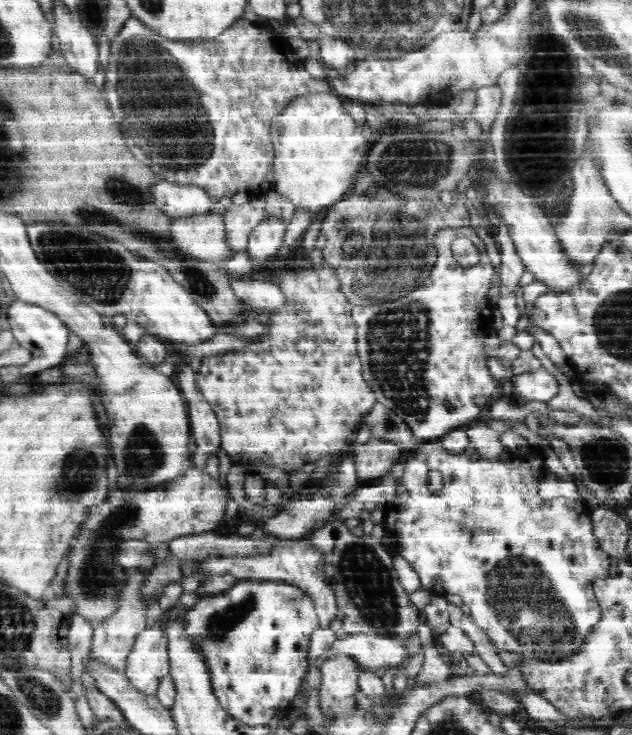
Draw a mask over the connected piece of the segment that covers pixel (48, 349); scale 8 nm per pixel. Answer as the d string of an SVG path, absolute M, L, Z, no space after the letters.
M18 300L8 306L8 324L20 346L34 354L28 364L20 366L22 372L18 376L34 374L36 370L48 370L52 366L61 366L64 363L62 360L66 358L66 352L68 352L66 346L70 342L68 334L71 330L66 328L66 323L57 314L52 314L38 305L34 306L32 303Z

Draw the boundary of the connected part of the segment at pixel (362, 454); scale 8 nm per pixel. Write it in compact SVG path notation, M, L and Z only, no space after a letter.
M370 440L366 444L354 444L356 475L361 484L390 473L390 468L402 458L400 446L388 440Z

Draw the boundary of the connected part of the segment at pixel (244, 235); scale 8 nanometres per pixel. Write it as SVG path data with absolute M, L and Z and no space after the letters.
M262 197L249 198L242 205L232 204L223 215L226 241L234 252L245 251L249 234L260 222L270 217Z

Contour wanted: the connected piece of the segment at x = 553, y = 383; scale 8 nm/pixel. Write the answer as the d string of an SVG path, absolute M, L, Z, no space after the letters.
M546 369L512 376L513 390L528 401L547 403L558 394L558 380Z

